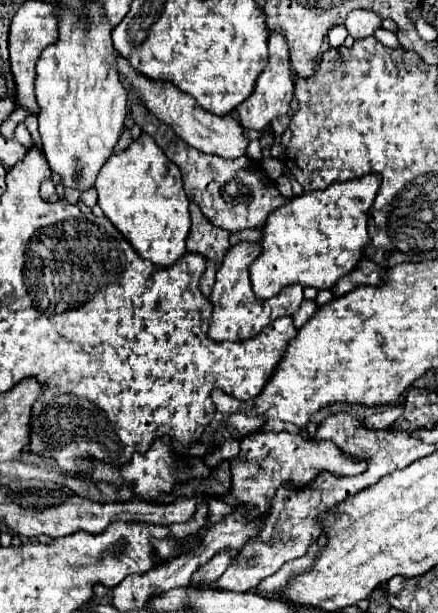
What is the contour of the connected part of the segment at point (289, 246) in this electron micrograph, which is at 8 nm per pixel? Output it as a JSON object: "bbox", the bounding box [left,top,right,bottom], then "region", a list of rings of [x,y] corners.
{"bbox":[250,174,380,300],"region":[[[366,174],[362,178],[354,178],[348,182],[336,182],[320,192],[304,192],[302,196],[294,196],[284,206],[276,208],[264,226],[264,238],[260,242],[260,256],[250,264],[250,282],[256,298],[268,300],[276,296],[288,284],[314,286],[318,290],[332,288],[340,276],[350,274],[356,264],[362,260],[362,250],[368,244],[370,236],[366,232],[368,208],[380,188],[380,176]]]}

